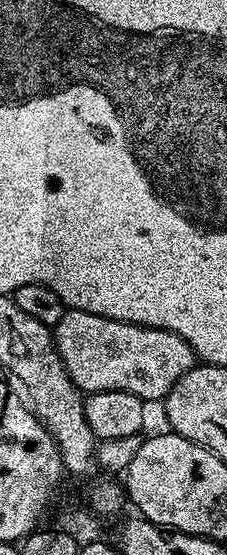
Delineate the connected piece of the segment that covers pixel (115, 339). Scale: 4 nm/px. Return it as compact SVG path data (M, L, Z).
M66 310L52 331L56 350L72 382L83 394L124 390L143 402L162 402L172 386L196 364L192 346L175 332L120 322L84 310Z

